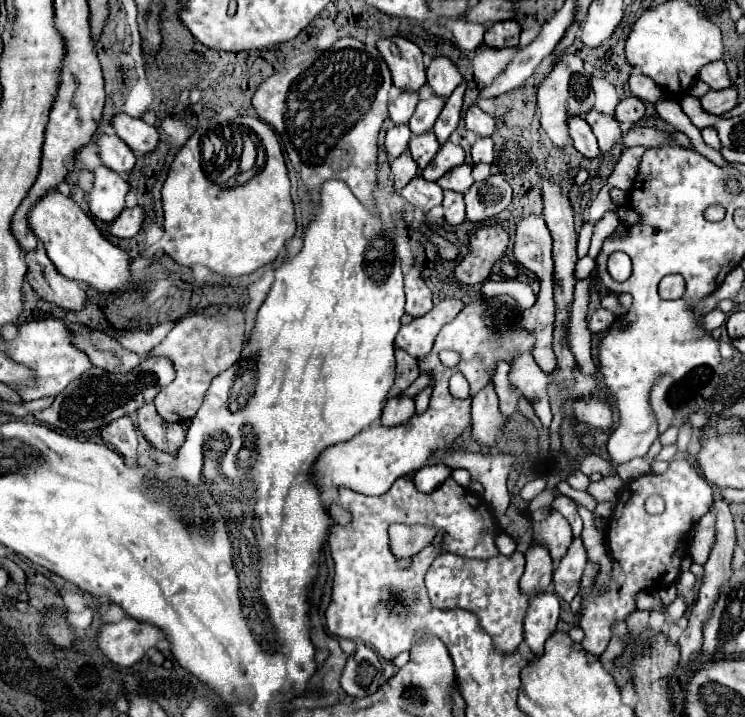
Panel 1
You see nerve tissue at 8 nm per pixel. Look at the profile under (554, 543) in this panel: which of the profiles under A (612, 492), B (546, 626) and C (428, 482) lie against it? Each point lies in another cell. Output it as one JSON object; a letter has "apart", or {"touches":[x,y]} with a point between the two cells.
{"A":"apart","B":"apart","C":"apart"}

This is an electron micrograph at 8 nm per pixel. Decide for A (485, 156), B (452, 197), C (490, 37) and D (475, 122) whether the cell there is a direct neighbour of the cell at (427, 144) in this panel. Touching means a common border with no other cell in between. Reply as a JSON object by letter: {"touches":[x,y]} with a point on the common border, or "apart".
{"A":"apart","B":"apart","C":"apart","D":"apart"}

